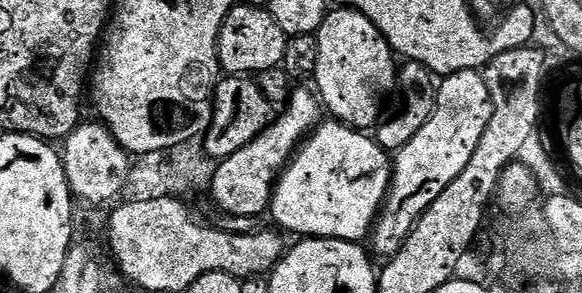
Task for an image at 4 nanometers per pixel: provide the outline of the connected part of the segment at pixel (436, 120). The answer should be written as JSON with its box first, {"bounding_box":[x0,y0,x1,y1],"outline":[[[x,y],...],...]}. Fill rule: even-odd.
{"bounding_box":[370,70,491,258],"outline":[[[462,70],[439,81],[436,105],[426,126],[422,126],[422,130],[418,130],[418,134],[414,134],[414,138],[395,153],[392,187],[370,238],[377,257],[391,258],[400,252],[420,216],[442,194],[442,190],[446,190],[446,186],[466,170],[466,162],[474,158],[474,150],[486,126],[490,126],[491,117],[490,90],[479,71]]]}

